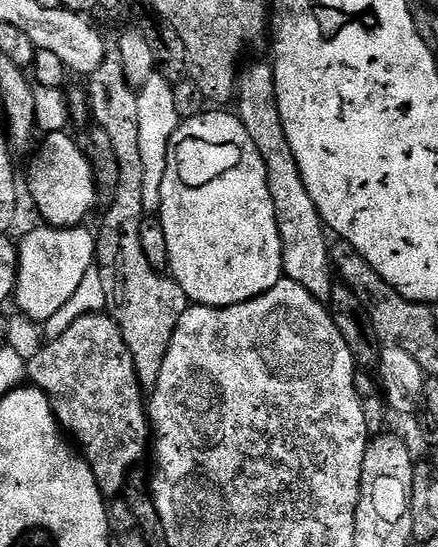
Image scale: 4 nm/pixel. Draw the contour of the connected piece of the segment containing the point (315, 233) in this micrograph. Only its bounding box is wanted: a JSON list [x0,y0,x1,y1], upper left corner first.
[236,62,336,300]

